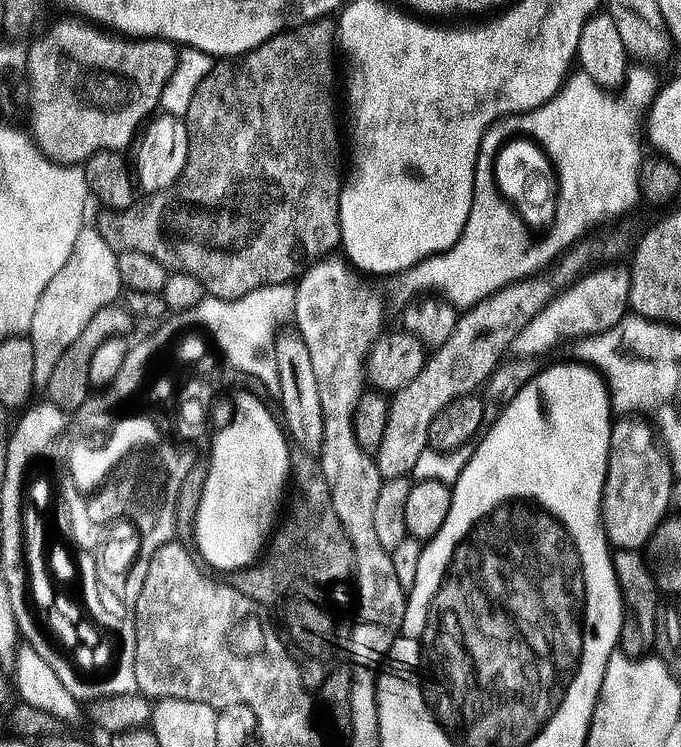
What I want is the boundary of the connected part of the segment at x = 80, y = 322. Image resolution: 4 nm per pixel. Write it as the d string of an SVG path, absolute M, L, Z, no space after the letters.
M85 230L78 238L74 254L66 266L62 266L62 270L54 274L50 286L46 286L31 323L28 338L36 353L37 381L47 384L64 353L82 337L84 331L93 327L96 315L103 308L115 305L120 300L120 292L120 256L110 247L103 231Z

